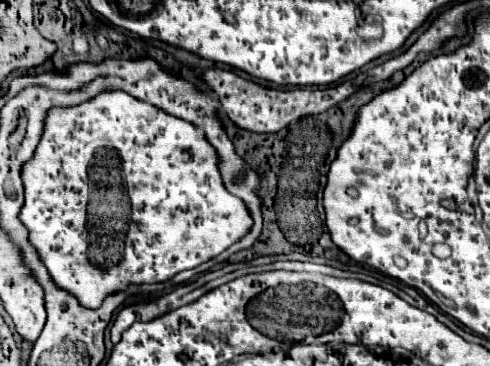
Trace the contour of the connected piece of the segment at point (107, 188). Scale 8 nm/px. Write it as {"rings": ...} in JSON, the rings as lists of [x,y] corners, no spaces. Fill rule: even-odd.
{"rings":[[[101,93],[95,99],[91,99],[89,103],[83,103],[79,107],[69,107],[69,109],[51,109],[51,113],[47,113],[47,127],[45,133],[41,137],[39,149],[35,151],[35,157],[23,167],[23,185],[25,185],[25,205],[21,209],[21,221],[25,227],[29,227],[29,241],[35,245],[41,261],[45,263],[45,267],[49,269],[53,281],[61,287],[67,289],[69,293],[73,293],[79,303],[83,307],[89,309],[97,309],[103,303],[103,297],[107,297],[107,293],[119,291],[123,287],[127,287],[129,283],[161,283],[171,279],[173,275],[177,275],[179,271],[185,269],[193,269],[205,261],[209,261],[211,257],[219,255],[221,251],[225,251],[231,243],[239,241],[239,237],[243,237],[247,233],[247,229],[251,229],[251,217],[243,205],[243,201],[239,201],[239,197],[231,195],[223,183],[221,183],[221,175],[217,169],[217,153],[213,153],[211,145],[207,143],[207,139],[203,137],[203,133],[199,133],[199,129],[195,129],[193,125],[187,125],[187,121],[179,121],[175,117],[167,117],[165,113],[159,113],[159,109],[155,109],[153,105],[147,105],[143,101],[135,101],[133,97],[127,97],[127,93]],[[149,151],[157,151],[157,163],[153,163],[153,167],[149,167],[151,163],[147,161]],[[145,215],[151,215],[151,221],[145,221]],[[149,223],[153,225],[153,229],[143,235],[143,225]]]}

